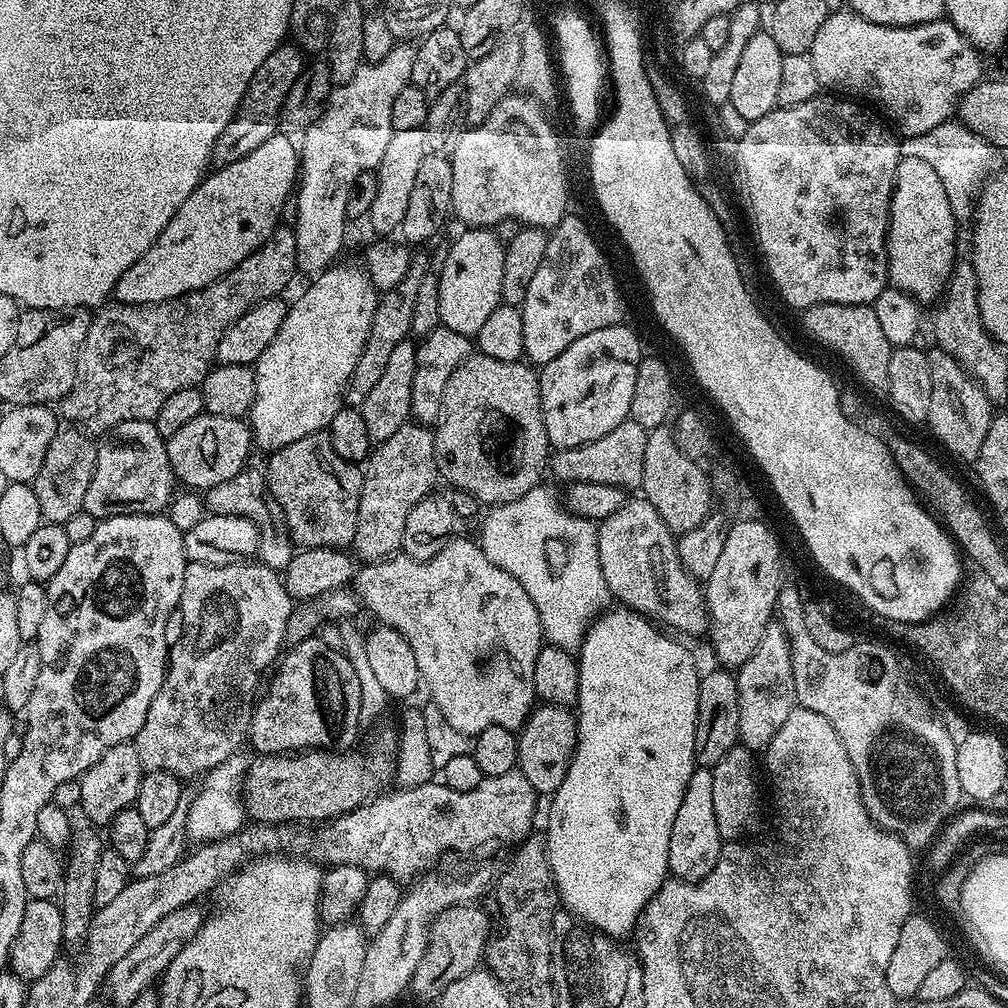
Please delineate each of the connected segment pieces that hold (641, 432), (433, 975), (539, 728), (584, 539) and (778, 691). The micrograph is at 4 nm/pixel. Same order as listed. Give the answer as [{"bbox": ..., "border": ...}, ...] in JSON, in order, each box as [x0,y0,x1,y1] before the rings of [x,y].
[{"bbox":[550,418,649,490],"border":[[[630,418],[623,420],[610,434],[602,434],[594,442],[586,442],[582,446],[559,449],[551,457],[550,472],[558,479],[564,480],[565,485],[570,484],[605,484],[618,486],[625,490],[640,488],[642,482],[642,462],[646,462],[646,442],[649,429],[638,426]]]},{"bbox":[411,902,490,1001],"border":[[[472,902],[456,904],[432,919],[422,962],[418,962],[412,975],[411,995],[416,995],[420,1000],[439,1001],[451,980],[462,978],[467,972],[473,972],[475,968],[481,967],[484,947],[487,946],[490,935],[490,916],[482,909],[475,908],[476,906]]]},{"bbox":[518,703,576,797],"border":[[[541,703],[519,729],[518,739],[518,770],[541,797],[551,797],[562,786],[572,755],[576,753],[576,716],[557,704]]]},{"bbox":[478,486,610,653],"border":[[[544,486],[531,488],[522,494],[522,498],[514,498],[514,502],[493,504],[483,513],[484,525],[480,528],[478,543],[494,566],[506,570],[506,574],[515,578],[522,590],[530,594],[530,602],[534,602],[538,610],[545,641],[551,647],[575,653],[592,627],[592,621],[601,615],[605,607],[603,604],[610,600],[610,593],[598,562],[597,525],[585,516],[575,516],[567,507],[561,506],[558,500],[557,504]]]},{"bbox":[735,622,798,750],"border":[[[778,622],[766,626],[758,650],[735,673],[738,686],[739,743],[753,750],[767,749],[768,743],[782,730],[782,722],[798,707],[794,690],[794,666],[790,662],[788,635]]]}]

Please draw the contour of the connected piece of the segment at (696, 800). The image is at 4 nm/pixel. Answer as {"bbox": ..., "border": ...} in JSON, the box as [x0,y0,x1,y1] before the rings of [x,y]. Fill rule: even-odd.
{"bbox":[668,767,721,884],"border":[[[697,767],[686,786],[686,794],[682,794],[682,806],[674,814],[674,830],[670,830],[668,847],[669,873],[677,880],[696,884],[714,870],[721,847],[718,822],[714,818],[714,778],[709,769]]]}

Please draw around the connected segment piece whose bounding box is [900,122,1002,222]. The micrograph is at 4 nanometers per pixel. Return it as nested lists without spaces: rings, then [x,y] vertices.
[[[959,122],[934,126],[934,130],[926,130],[926,134],[904,136],[900,140],[900,155],[922,158],[922,162],[928,163],[937,172],[938,178],[942,178],[942,186],[946,186],[956,219],[960,222],[973,219],[978,197],[986,181],[1002,164],[1001,153],[991,142],[983,140]]]

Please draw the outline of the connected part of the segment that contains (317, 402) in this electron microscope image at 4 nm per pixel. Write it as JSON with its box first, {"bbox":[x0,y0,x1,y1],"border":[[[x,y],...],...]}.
{"bbox":[246,267,378,453],"border":[[[336,267],[325,268],[296,301],[288,304],[288,313],[278,334],[274,334],[274,342],[270,342],[256,359],[256,393],[246,423],[255,447],[265,448],[265,453],[274,453],[282,446],[290,446],[290,442],[298,442],[298,438],[327,429],[344,404],[344,389],[352,379],[354,366],[358,366],[358,358],[372,332],[378,289],[368,279],[368,273],[359,267]]]}

